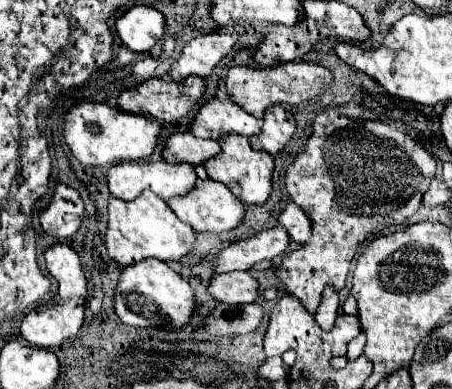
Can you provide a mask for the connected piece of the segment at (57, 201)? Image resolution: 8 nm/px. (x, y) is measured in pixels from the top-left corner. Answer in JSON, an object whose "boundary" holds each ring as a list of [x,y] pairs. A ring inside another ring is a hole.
{"boundary":[[[56,183],[50,203],[44,211],[40,211],[40,227],[46,235],[56,237],[60,241],[68,239],[80,229],[84,217],[84,203],[76,189]]]}

